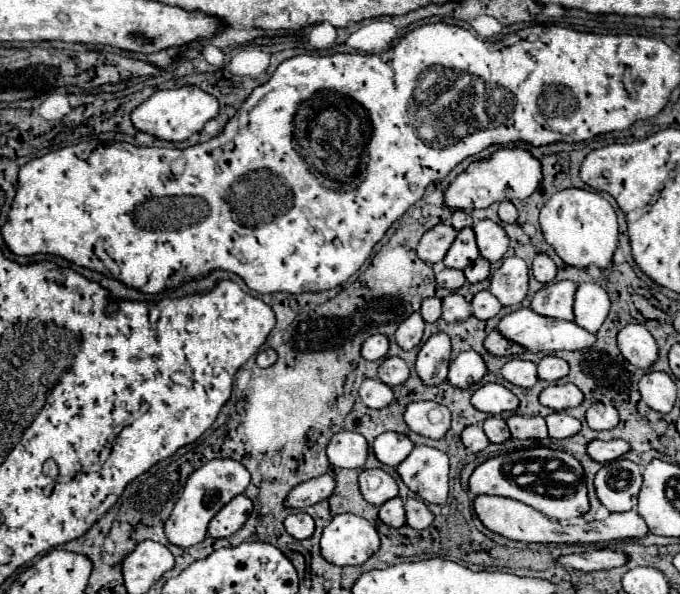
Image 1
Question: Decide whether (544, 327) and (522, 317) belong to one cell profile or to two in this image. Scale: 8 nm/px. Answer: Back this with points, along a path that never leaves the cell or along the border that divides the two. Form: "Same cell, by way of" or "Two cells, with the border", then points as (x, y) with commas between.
Same cell, by way of (533, 323)

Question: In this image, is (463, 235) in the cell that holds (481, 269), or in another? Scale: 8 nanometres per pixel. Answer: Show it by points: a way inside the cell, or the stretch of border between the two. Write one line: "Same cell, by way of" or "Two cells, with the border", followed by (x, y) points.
Two cells, with the border (464, 271), (468, 266), (470, 266), (470, 264), (473, 264), (478, 258), (481, 257)

